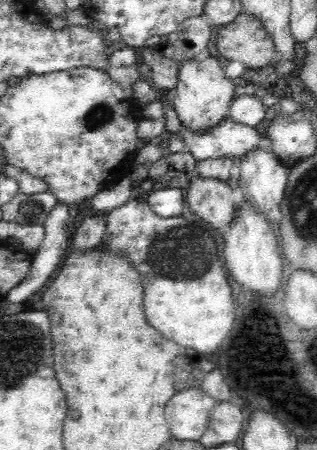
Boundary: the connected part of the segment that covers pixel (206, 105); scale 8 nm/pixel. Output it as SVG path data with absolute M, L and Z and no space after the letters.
M211 55L184 59L178 67L178 82L170 94L171 104L178 114L181 125L194 132L208 132L219 125L226 115L234 98L235 86L228 80L224 68Z

